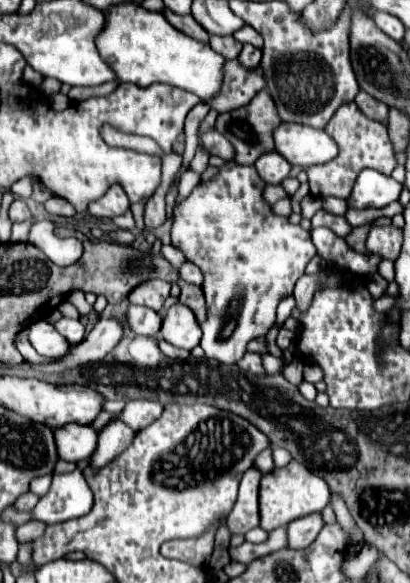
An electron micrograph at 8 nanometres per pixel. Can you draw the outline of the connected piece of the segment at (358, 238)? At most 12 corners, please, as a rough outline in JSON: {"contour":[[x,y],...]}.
{"contour":[[372,225],[356,227],[346,237],[354,251],[368,255],[366,237]]}

